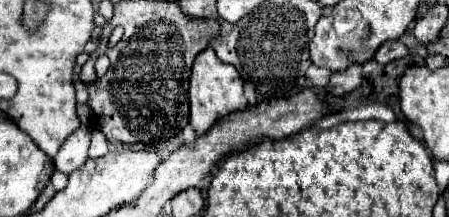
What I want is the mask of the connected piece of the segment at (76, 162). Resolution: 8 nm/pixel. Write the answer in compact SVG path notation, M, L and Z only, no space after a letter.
M80 126L76 132L72 132L66 138L58 156L54 158L56 170L60 170L64 174L70 174L72 170L80 168L88 158L88 144L90 144L90 128Z

